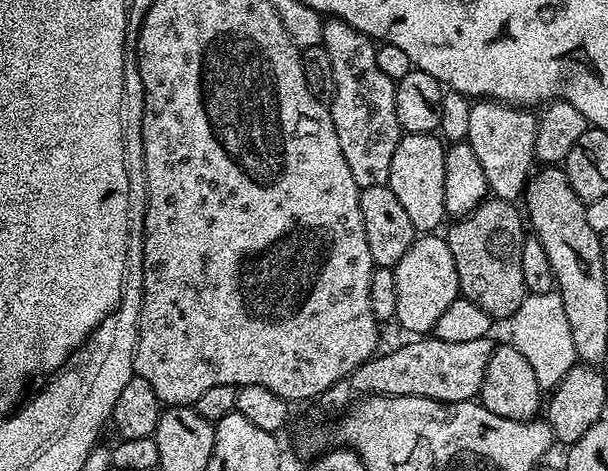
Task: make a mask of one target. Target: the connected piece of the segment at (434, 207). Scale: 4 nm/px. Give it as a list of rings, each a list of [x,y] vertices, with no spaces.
[[[403,133],[396,144],[396,152],[392,152],[392,164],[390,165],[390,190],[400,200],[400,205],[404,207],[404,213],[408,220],[412,220],[415,231],[434,232],[439,228],[442,218],[447,217],[444,208],[444,156],[446,146],[441,137],[434,134],[407,134]]]

